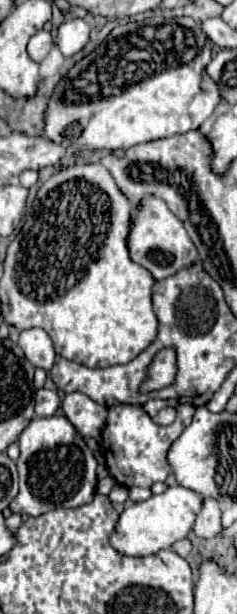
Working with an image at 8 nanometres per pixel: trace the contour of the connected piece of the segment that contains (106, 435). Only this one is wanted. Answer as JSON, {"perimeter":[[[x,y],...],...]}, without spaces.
{"perimeter":[[[112,406],[108,408],[108,422],[102,432],[102,452],[106,458],[106,466],[110,474],[116,478],[118,484],[132,488],[142,486],[150,488],[154,482],[164,482],[168,474],[172,472],[166,452],[170,450],[170,444],[182,434],[186,424],[194,418],[194,412],[178,412],[174,424],[170,426],[158,426],[140,406]]]}

